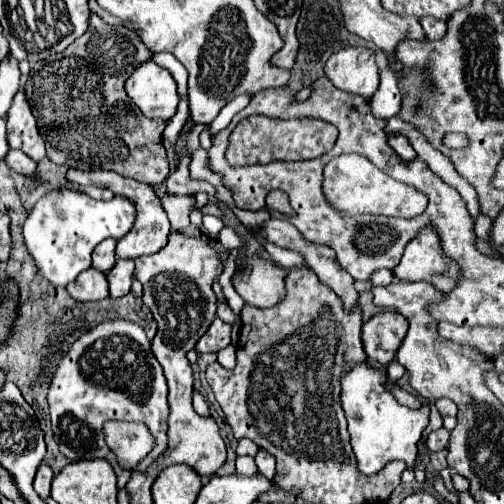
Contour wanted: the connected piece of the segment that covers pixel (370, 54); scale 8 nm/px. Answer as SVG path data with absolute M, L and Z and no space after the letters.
M349 46L335 52L325 64L325 74L335 88L363 98L371 98L379 86L375 52L365 46Z

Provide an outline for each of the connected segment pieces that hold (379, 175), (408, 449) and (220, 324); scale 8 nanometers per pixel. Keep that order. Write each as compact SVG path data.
M341 154L333 158L323 170L323 194L333 210L343 216L381 214L393 218L413 218L427 208L427 196L415 188L389 178L383 170L375 168L367 158L359 154Z
M369 362L355 364L341 378L341 406L349 422L357 470L361 470L361 474L365 476L377 474L385 466L385 462L391 460L403 460L407 462L407 466L411 466L417 456L417 442L421 440L421 434L429 422L427 404L423 404L421 408L403 406L391 394L387 384L393 384L387 376L387 370Z
M215 318L209 330L203 334L203 338L197 342L195 350L201 352L219 352L221 348L227 348L231 344L231 326L223 320Z

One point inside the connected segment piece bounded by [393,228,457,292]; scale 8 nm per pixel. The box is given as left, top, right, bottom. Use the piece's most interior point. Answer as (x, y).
(423, 260)

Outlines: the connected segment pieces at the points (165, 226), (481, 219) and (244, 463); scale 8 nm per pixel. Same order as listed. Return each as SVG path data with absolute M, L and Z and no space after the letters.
M69 168L67 170L67 180L75 182L79 186L97 186L99 188L107 188L115 195L123 194L127 198L131 198L137 206L137 218L135 218L135 226L133 230L129 230L129 234L125 234L125 238L121 238L117 242L117 258L131 259L139 258L139 256L147 256L147 254L155 254L157 250L161 250L161 246L165 246L167 236L171 232L171 224L169 218L161 206L159 196L153 192L153 188L149 184L137 182L132 178L124 178L121 175L104 170L77 170L77 168Z
M477 216L475 218L475 234L479 236L479 238L483 238L483 240L487 240L489 242L489 226L491 226L491 220L487 218L487 216Z
M238 456L235 461L235 470L237 474L245 474L245 476L257 474L257 466L251 456Z

